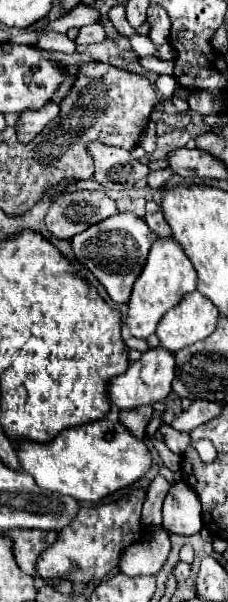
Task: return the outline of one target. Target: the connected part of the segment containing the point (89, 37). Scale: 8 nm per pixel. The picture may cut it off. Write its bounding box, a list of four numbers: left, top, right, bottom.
[76,24,106,44]

